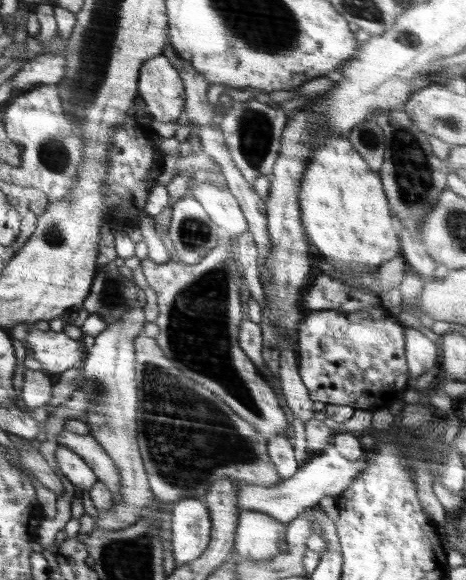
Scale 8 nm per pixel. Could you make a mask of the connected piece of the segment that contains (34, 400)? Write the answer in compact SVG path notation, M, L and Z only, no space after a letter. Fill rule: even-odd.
M25 368L22 388L20 397L29 410L42 408L52 398L53 383L43 371Z

